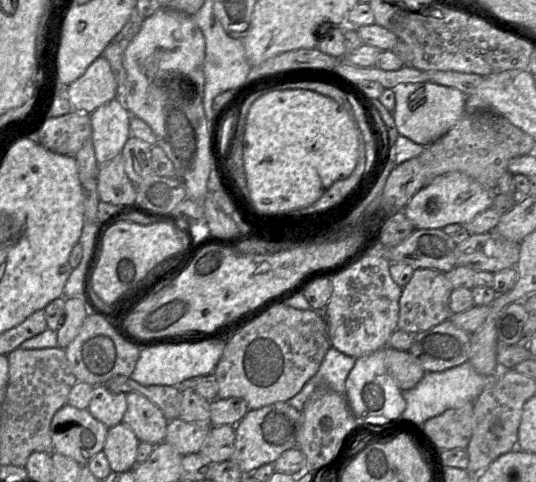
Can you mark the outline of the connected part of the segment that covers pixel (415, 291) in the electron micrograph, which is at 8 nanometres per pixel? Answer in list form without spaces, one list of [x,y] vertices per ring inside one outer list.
[[[415,269],[410,281],[402,288],[397,328],[409,333],[418,333],[449,319],[449,298],[452,290],[445,273],[434,269]]]

